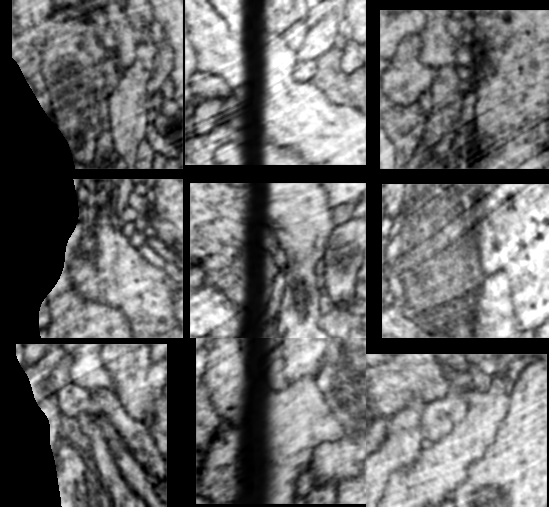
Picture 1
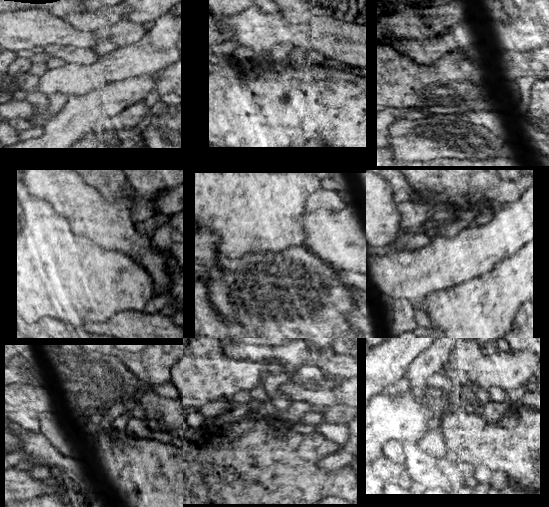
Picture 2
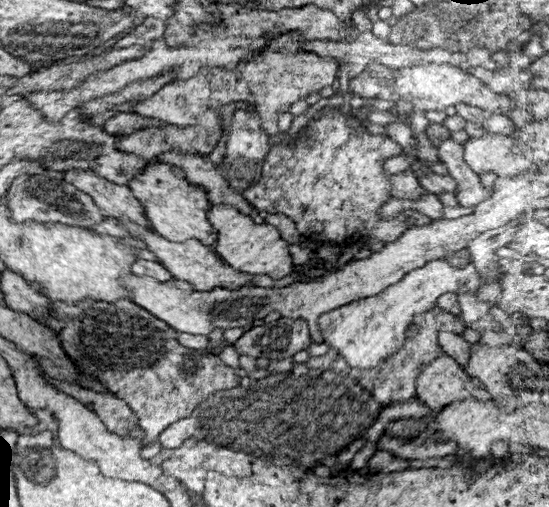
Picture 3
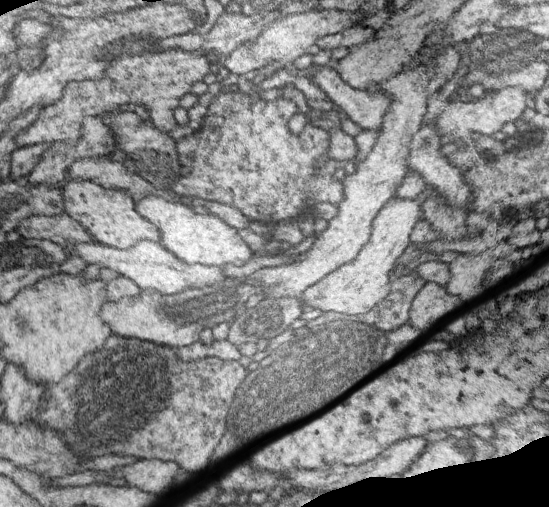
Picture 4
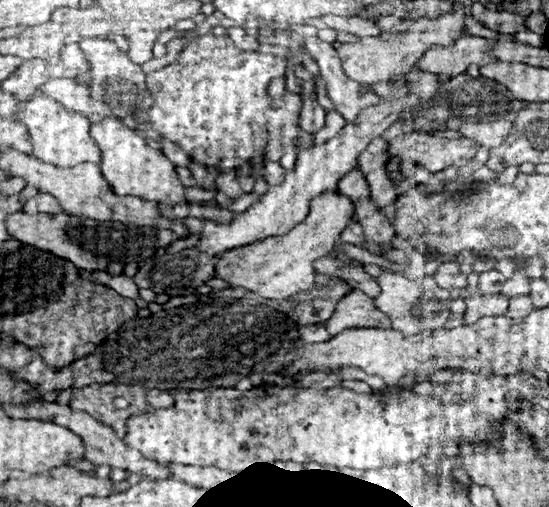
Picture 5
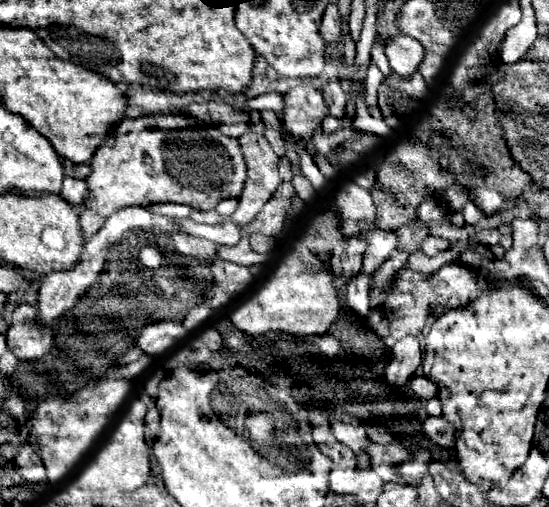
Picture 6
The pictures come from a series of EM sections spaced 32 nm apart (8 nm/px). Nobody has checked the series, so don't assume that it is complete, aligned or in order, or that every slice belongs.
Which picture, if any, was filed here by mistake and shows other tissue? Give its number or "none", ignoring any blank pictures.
6

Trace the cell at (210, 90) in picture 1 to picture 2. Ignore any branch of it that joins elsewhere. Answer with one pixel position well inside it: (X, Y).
(58, 100)

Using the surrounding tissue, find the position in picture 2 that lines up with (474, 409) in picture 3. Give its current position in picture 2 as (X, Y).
(256, 16)

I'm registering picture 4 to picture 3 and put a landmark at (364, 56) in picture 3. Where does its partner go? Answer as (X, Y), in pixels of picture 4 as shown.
(229, 38)

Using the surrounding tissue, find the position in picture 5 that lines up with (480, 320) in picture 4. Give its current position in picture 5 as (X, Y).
(415, 378)

